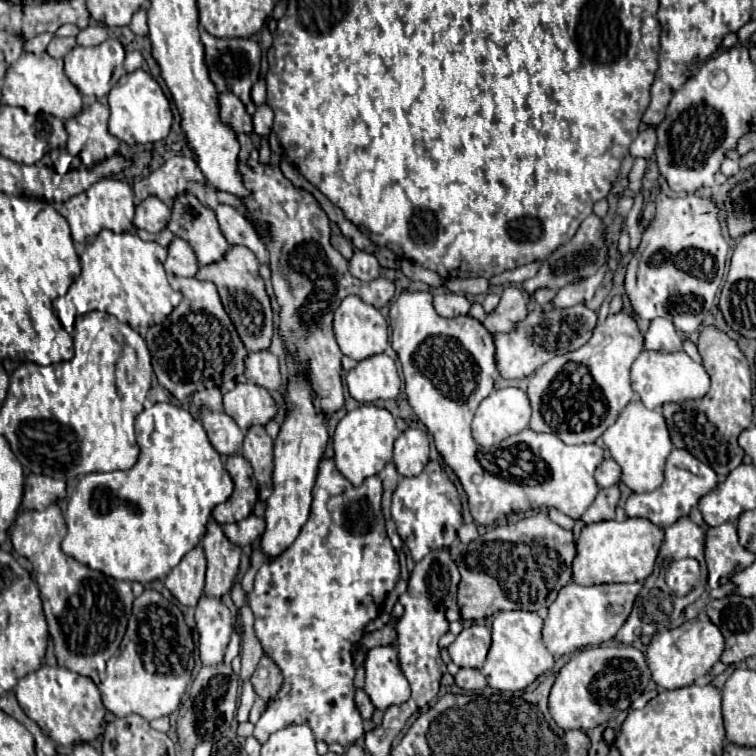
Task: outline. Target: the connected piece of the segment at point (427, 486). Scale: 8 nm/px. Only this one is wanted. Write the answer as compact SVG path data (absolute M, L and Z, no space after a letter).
M429 461L421 475L401 479L403 481L393 493L391 517L397 523L397 533L401 535L413 561L423 559L431 547L451 547L461 525L461 501L455 485L445 475L441 465Z

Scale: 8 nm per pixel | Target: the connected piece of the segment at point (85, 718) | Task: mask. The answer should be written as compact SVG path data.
M41 665L41 669L25 675L15 685L15 695L29 719L33 719L41 731L63 747L91 743L105 729L105 705L101 701L97 685L83 675L77 675L69 669Z

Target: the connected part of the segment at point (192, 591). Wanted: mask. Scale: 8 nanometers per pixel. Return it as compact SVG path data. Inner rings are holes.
M197 545L191 549L183 561L171 569L171 573L165 579L165 587L173 593L173 597L185 605L195 607L205 585L205 555L203 547Z

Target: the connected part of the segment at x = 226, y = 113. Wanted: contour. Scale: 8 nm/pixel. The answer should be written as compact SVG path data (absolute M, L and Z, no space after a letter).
M219 93L217 105L219 105L221 121L225 125L231 125L231 129L235 133L251 133L253 131L251 117L247 115L245 105L239 101L239 97L235 97L233 93Z

